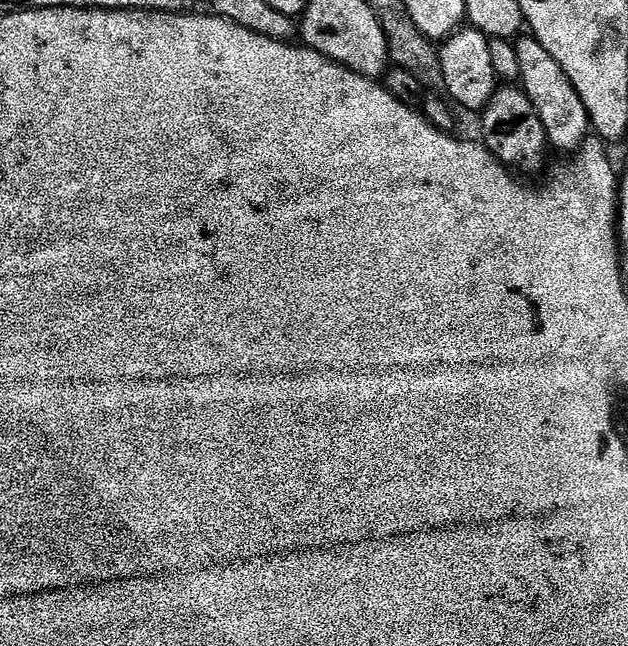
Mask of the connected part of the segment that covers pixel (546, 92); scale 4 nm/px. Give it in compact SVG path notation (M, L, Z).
M524 34L515 41L518 50L518 66L520 67L519 83L524 92L530 98L538 118L548 135L549 145L560 152L575 154L579 152L585 140L590 136L590 125L588 122L588 111L578 98L578 90L566 78L566 70L554 62L554 58L546 51L546 46L537 42L535 36Z

